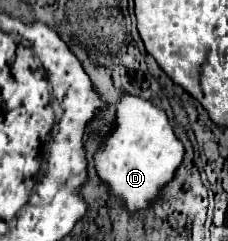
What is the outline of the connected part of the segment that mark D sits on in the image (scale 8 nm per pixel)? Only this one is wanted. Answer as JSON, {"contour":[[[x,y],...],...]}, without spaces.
{"contour":[[[125,92],[115,106],[115,120],[105,142],[93,154],[97,176],[109,186],[109,194],[123,200],[129,210],[149,208],[161,190],[175,178],[177,168],[183,164],[185,146],[175,136],[163,108],[151,100]]]}

